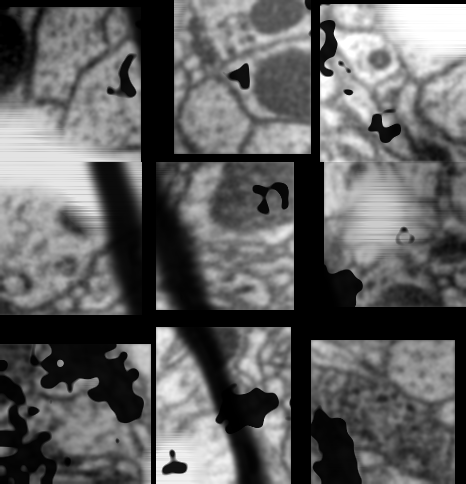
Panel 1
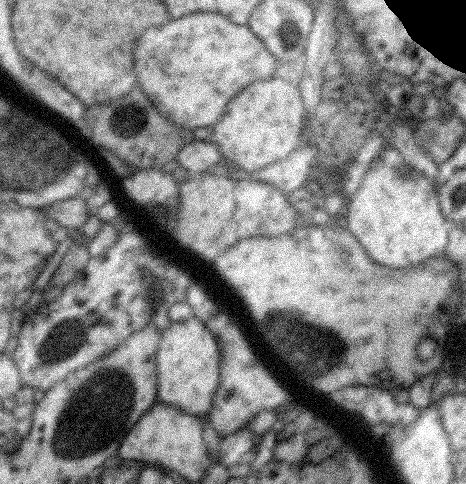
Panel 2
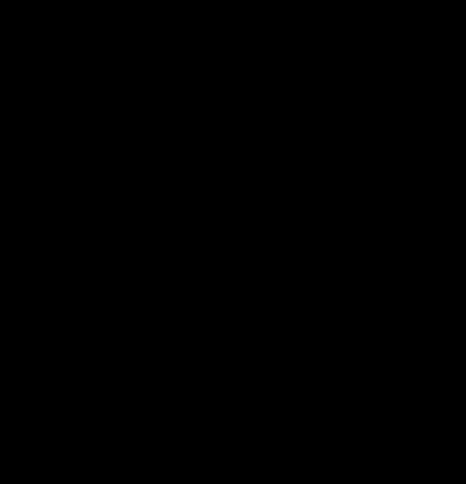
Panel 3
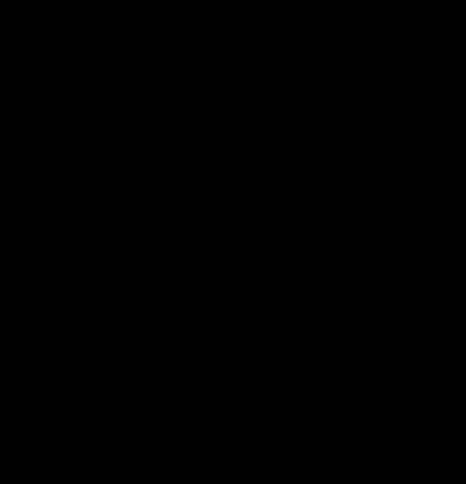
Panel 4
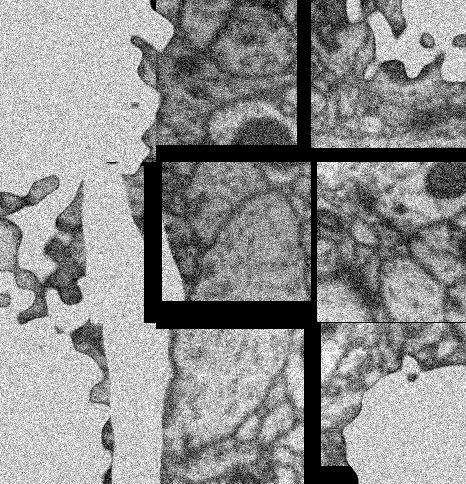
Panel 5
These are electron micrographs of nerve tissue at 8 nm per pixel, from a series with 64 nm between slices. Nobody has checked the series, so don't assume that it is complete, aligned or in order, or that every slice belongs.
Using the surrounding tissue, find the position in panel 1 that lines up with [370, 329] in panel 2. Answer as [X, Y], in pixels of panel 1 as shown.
[41, 226]

